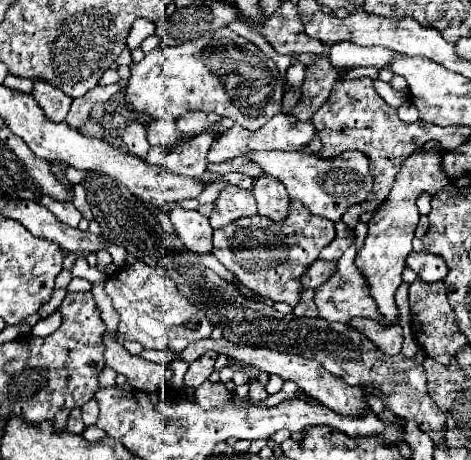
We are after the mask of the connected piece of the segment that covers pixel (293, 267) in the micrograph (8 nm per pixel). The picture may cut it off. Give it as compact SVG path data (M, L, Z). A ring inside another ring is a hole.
M293 202L291 216L285 222L271 222L265 216L239 218L213 234L215 258L231 270L239 282L273 302L287 302L295 306L299 302L299 276L317 260L319 250L331 244L335 238L333 222L309 214L301 202Z

